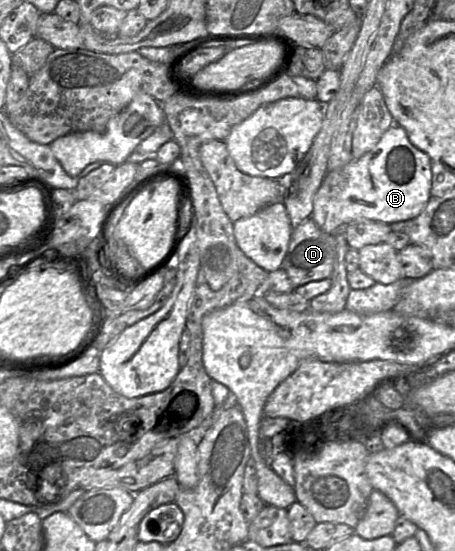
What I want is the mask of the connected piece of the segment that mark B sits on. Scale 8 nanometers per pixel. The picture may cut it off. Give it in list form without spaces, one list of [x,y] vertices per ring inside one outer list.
[[[393,123],[373,149],[339,170],[328,171],[313,198],[311,218],[326,233],[357,221],[392,224],[417,217],[430,199],[431,159],[415,147],[404,128]]]

